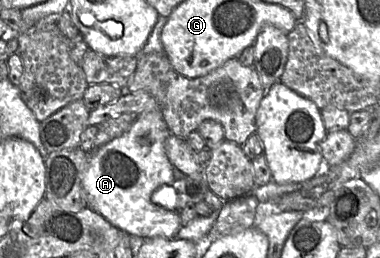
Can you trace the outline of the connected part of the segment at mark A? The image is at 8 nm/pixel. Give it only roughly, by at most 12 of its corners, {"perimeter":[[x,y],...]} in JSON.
{"perimeter":[[161,110],[89,153],[87,206],[144,239],[175,238],[153,201],[175,180]]}

